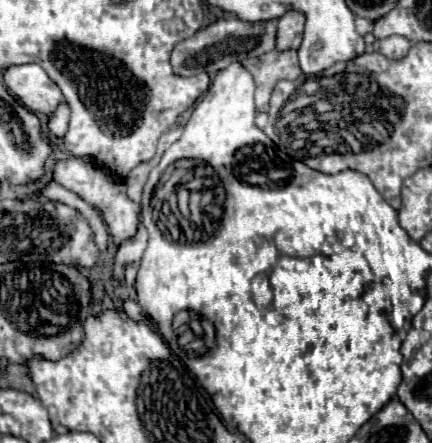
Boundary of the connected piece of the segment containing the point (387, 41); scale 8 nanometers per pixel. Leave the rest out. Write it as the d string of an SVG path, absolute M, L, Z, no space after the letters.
M388 36L374 42L374 50L384 54L386 58L402 58L410 50L412 42L404 36Z

